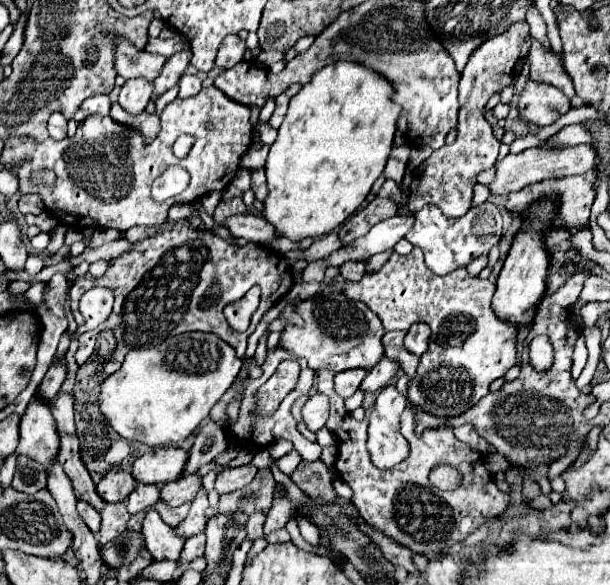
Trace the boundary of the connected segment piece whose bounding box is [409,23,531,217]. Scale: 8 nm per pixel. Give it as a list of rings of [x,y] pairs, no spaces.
[[[517,23],[517,27],[509,27],[505,35],[497,35],[497,39],[485,41],[465,65],[459,83],[459,135],[455,143],[443,145],[441,149],[433,151],[417,169],[413,169],[413,183],[411,183],[411,199],[409,211],[417,213],[425,205],[437,205],[449,217],[461,217],[469,211],[473,199],[473,185],[477,183],[477,175],[497,161],[499,141],[493,135],[491,125],[485,121],[485,105],[493,93],[501,87],[511,85],[525,65],[525,55],[529,47],[529,27],[527,23]]]

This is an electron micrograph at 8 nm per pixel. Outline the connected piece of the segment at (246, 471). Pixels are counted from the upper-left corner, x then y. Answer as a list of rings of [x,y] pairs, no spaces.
[[[251,463],[245,467],[237,467],[237,469],[225,469],[219,473],[219,477],[215,481],[215,489],[219,495],[241,489],[253,481],[255,473],[257,473],[257,467]]]

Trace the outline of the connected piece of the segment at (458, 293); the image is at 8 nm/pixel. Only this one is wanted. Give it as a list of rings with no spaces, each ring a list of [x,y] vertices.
[[[413,249],[409,255],[391,253],[389,261],[377,273],[371,273],[371,275],[365,273],[363,281],[359,283],[353,283],[347,279],[333,279],[333,281],[343,281],[347,285],[343,293],[349,295],[349,299],[357,299],[369,305],[369,309],[381,319],[385,331],[409,329],[413,323],[419,323],[419,321],[431,327],[429,349],[419,359],[417,373],[407,385],[407,403],[415,409],[431,413],[443,421],[449,417],[459,417],[467,409],[471,409],[483,395],[487,395],[489,385],[495,379],[503,377],[517,361],[517,349],[515,349],[517,327],[497,319],[497,315],[493,315],[493,309],[491,309],[491,297],[493,297],[495,285],[491,285],[489,279],[471,277],[465,267],[455,269],[449,275],[435,275],[425,265],[421,249]]]

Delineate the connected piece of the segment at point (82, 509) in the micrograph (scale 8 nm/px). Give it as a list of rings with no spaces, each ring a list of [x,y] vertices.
[[[77,501],[77,511],[79,511],[81,519],[87,523],[87,527],[89,527],[93,533],[97,533],[97,527],[99,527],[99,523],[101,523],[99,513],[97,513],[89,503],[85,503],[85,501]]]

